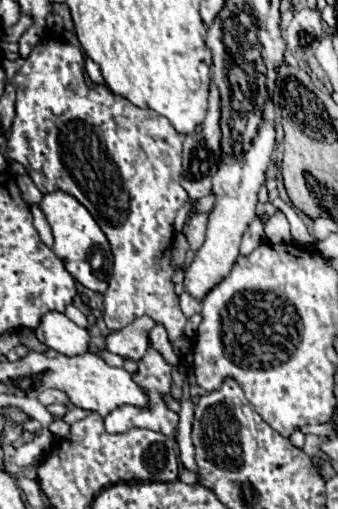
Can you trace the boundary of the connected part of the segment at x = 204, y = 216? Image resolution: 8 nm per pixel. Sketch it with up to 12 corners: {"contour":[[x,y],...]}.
{"contour":[[194,212],[184,226],[192,250],[204,244],[208,212]]}

